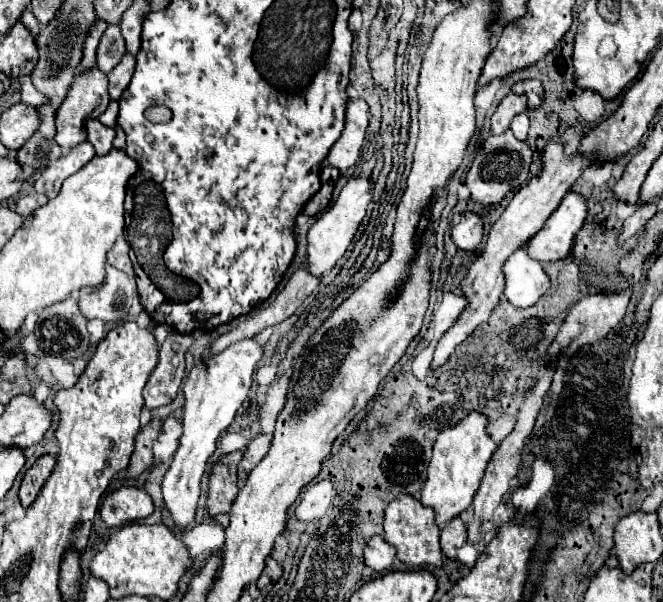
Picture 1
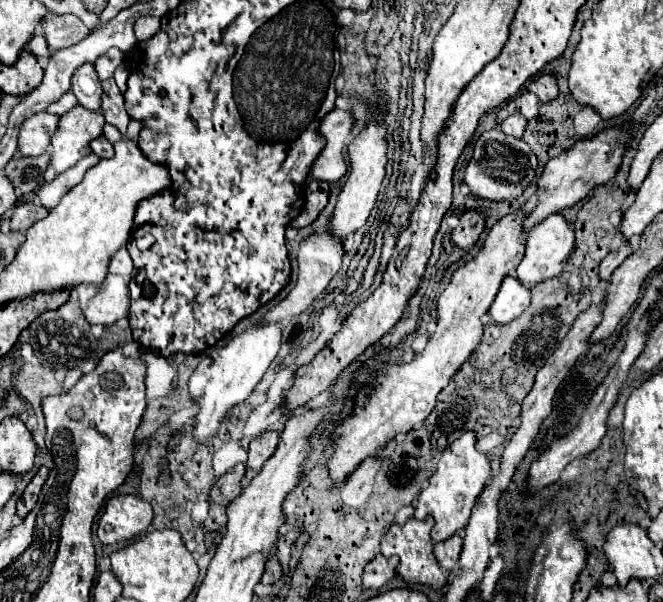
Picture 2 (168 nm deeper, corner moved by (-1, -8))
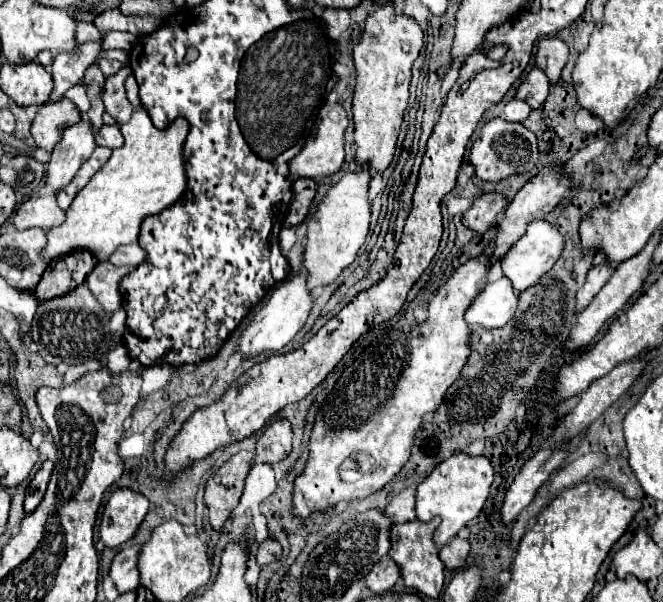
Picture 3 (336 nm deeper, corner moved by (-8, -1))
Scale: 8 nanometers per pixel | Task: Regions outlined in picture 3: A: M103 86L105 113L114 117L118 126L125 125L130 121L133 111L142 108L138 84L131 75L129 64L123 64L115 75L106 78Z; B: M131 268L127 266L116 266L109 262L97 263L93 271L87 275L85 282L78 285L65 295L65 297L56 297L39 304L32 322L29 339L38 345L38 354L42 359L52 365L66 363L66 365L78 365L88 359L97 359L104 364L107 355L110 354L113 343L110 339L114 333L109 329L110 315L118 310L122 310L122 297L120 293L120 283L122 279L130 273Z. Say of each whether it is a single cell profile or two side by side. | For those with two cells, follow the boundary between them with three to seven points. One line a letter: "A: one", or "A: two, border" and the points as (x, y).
A: two, border (130, 73), (125, 78), (124, 92), (127, 100), (135, 109)
B: two, border (85, 282), (84, 284), (92, 296), (109, 315)

